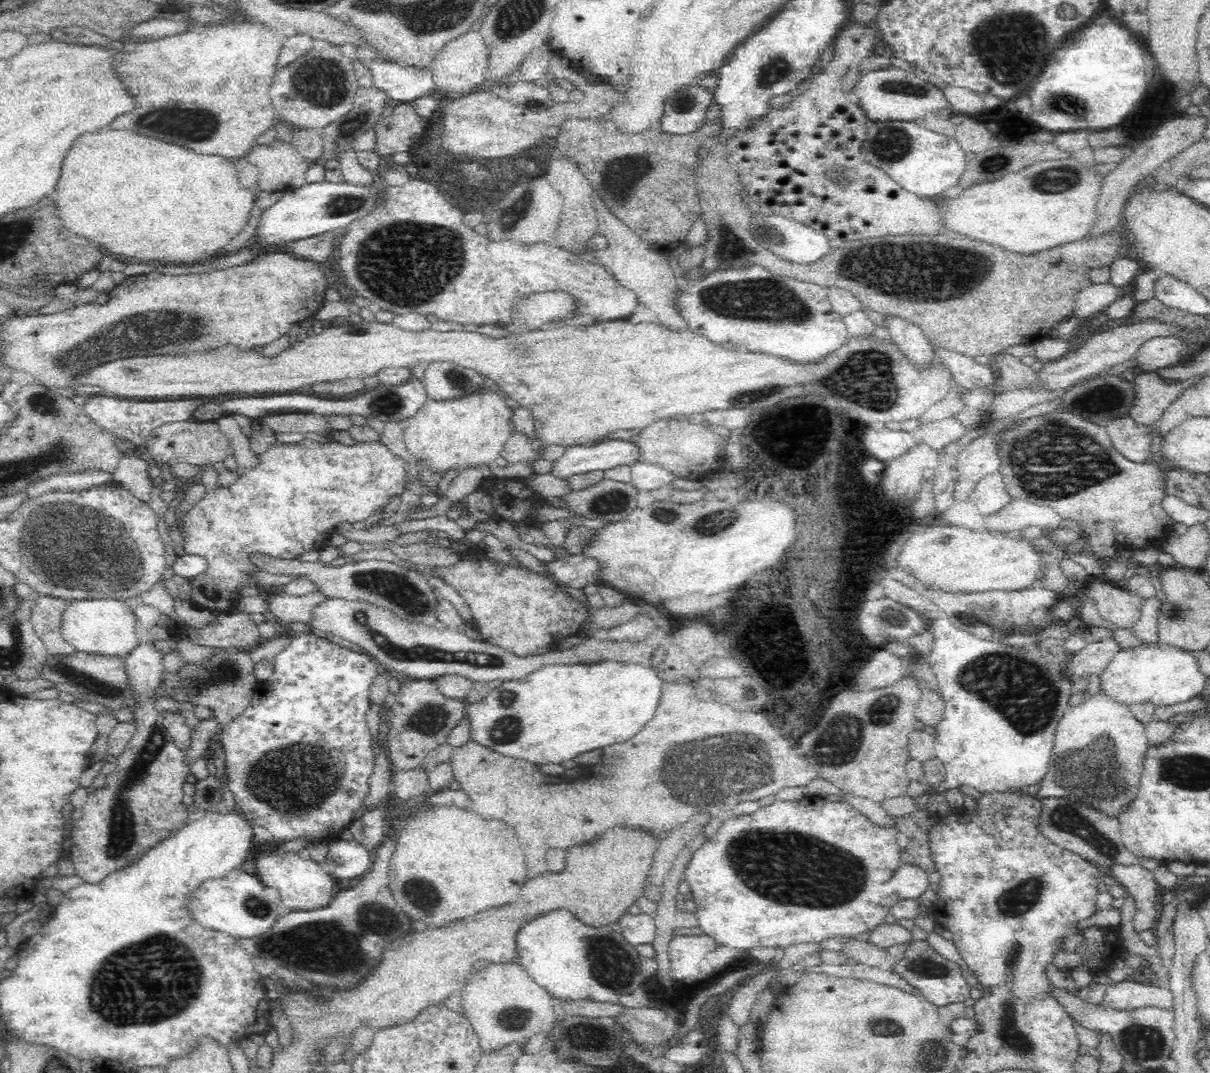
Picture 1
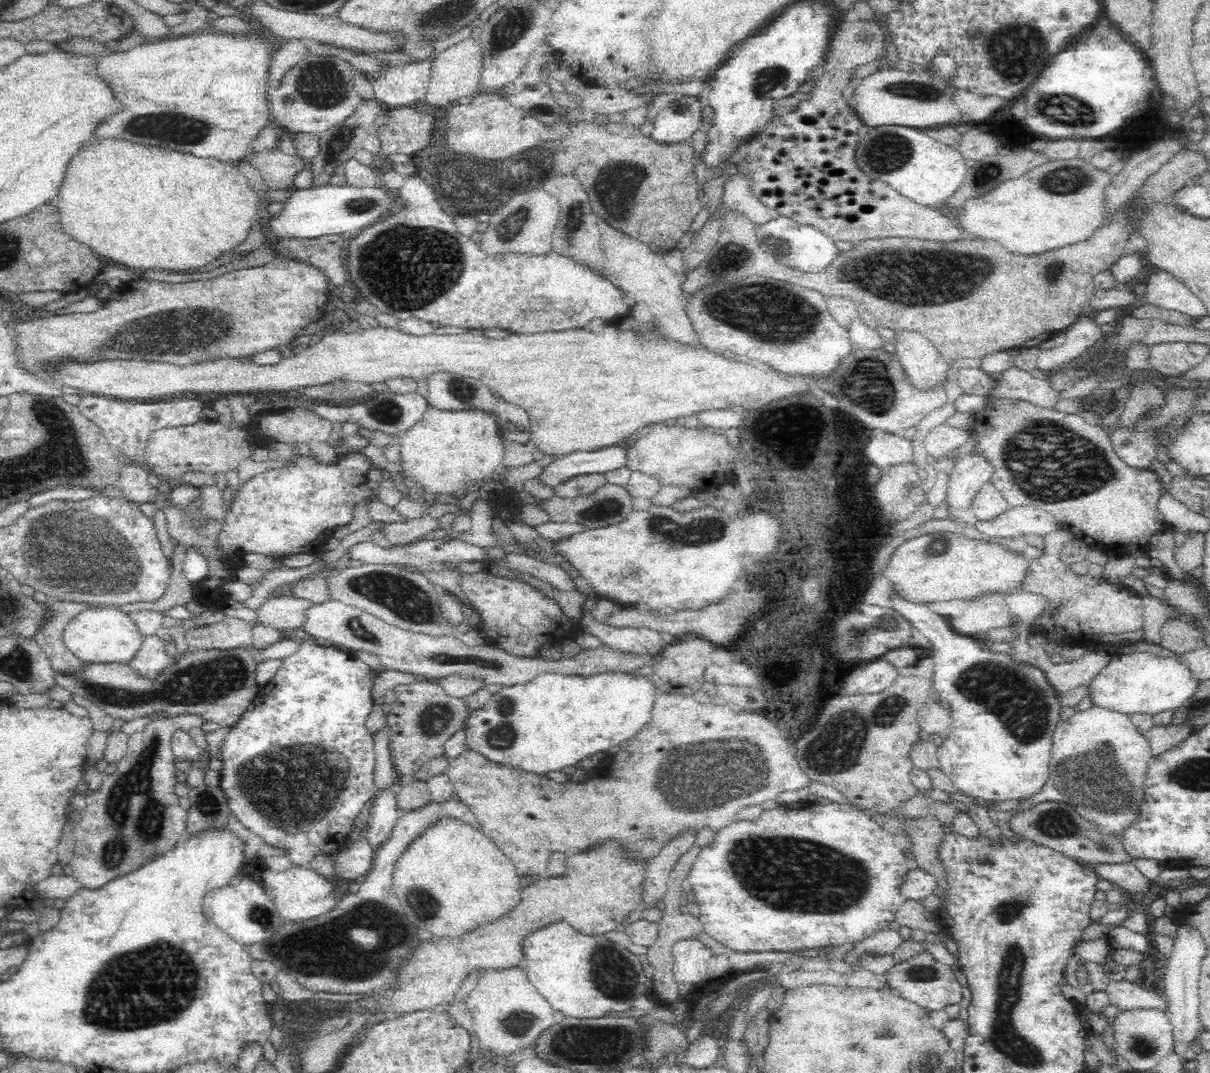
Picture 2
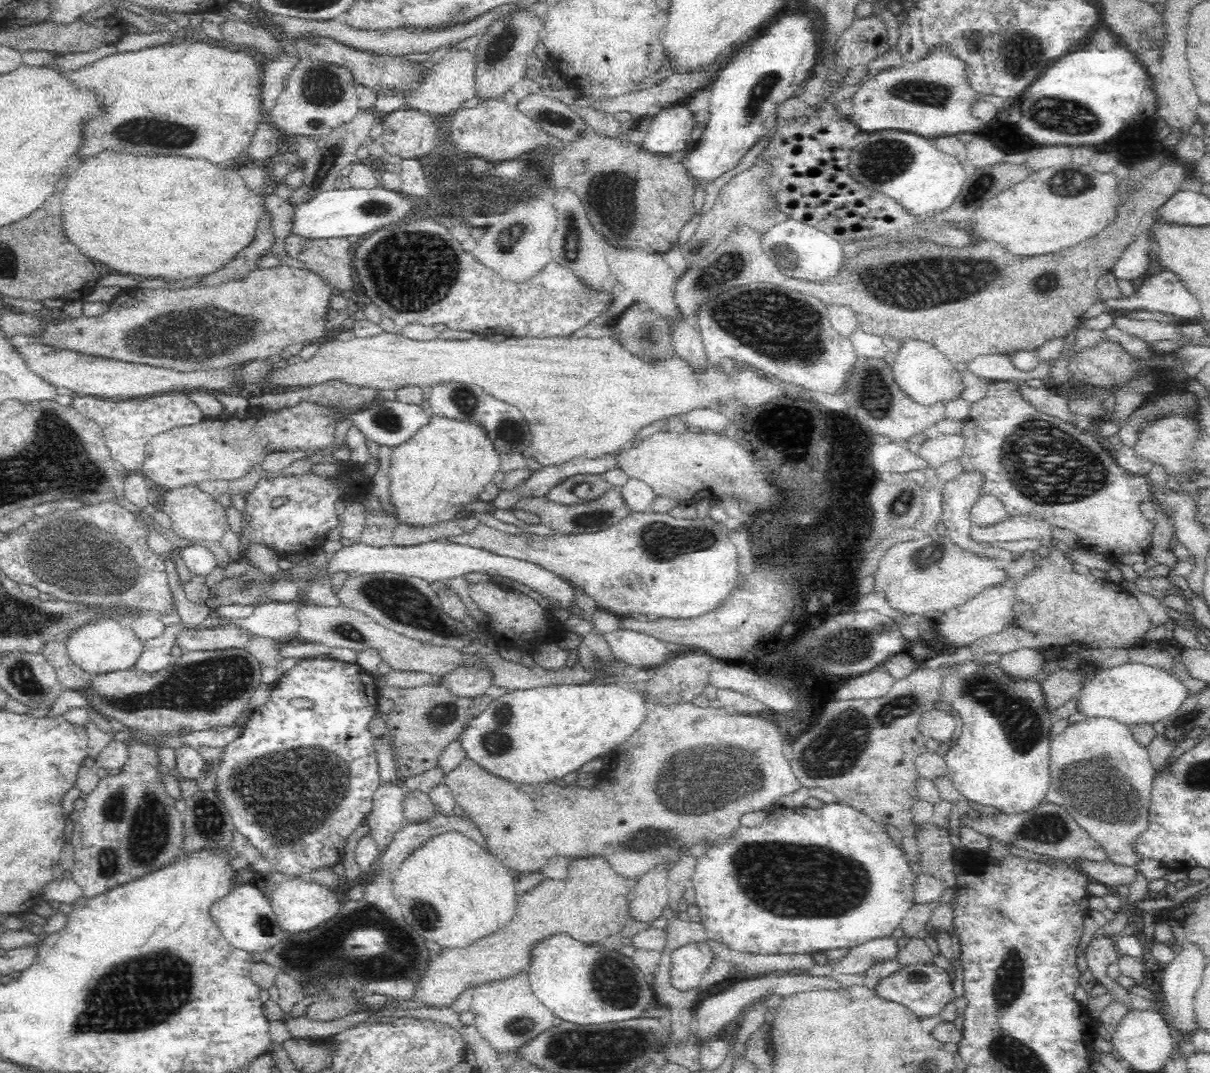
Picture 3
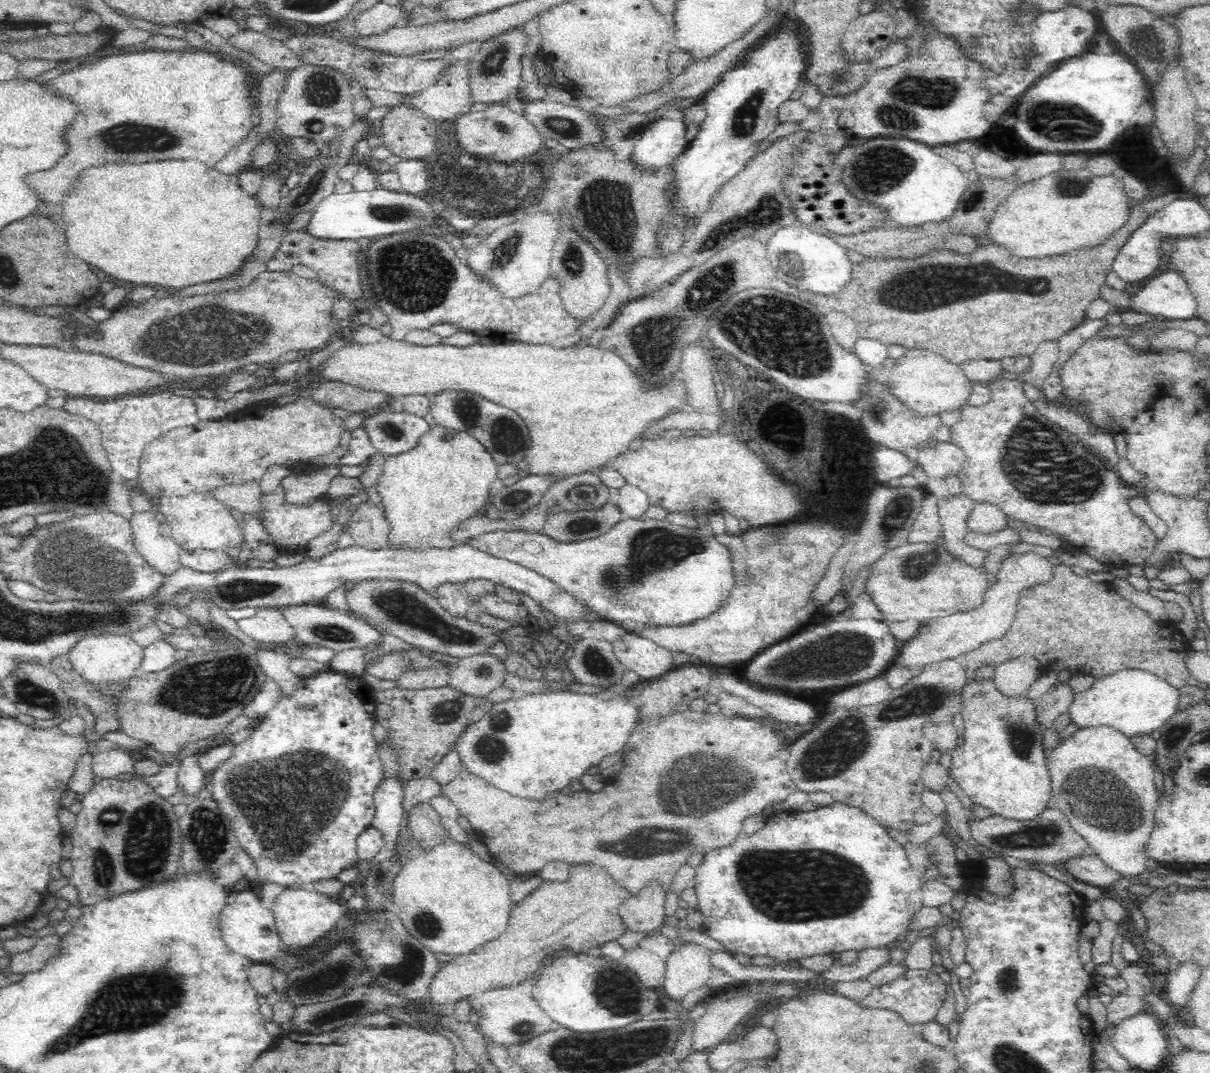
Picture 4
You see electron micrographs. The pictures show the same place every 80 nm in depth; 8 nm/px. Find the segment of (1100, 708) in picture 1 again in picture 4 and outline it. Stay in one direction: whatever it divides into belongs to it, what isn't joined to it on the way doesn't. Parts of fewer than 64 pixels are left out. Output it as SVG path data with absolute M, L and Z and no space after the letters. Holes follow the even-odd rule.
M1096 725L1080 727L1066 740L1056 743L1047 764L1051 776L1052 805L1068 817L1071 828L1092 846L1098 858L1125 878L1134 878L1144 873L1148 860L1144 853L1144 844L1154 828L1157 799L1155 770L1149 757L1141 753L1124 732L1110 725Z

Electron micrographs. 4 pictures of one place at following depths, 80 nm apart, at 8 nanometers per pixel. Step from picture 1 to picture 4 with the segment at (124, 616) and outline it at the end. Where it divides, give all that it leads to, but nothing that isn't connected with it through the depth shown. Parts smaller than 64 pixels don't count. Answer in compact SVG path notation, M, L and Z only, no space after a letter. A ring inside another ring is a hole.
M105 630L103 633L88 633L81 637L67 654L76 671L100 688L104 684L119 683L138 673L143 650L144 647L140 647L131 636L119 636L118 633Z

